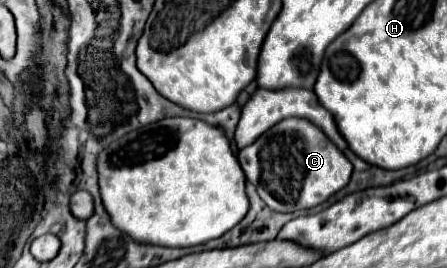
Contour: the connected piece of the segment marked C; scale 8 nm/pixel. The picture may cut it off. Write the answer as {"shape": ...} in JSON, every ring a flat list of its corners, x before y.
{"shape":[[287,117,275,123,267,133,239,151,239,163,261,199,271,209,289,213,321,205,349,183,353,171,351,161,337,145,317,125,301,117]]}

